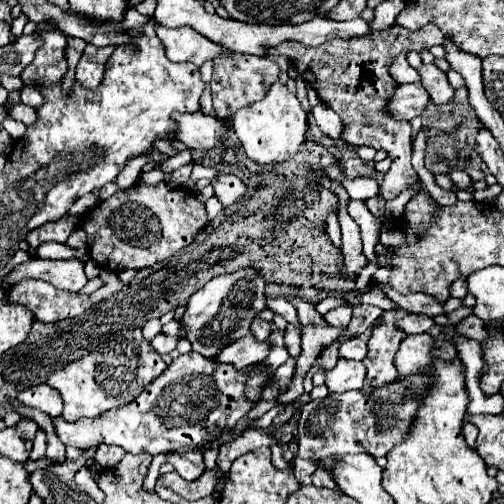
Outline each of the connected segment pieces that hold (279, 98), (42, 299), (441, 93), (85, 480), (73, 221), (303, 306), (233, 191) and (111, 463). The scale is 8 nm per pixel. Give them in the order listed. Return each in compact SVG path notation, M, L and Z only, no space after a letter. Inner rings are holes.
M275 81L269 87L265 99L247 105L245 109L239 109L231 117L231 123L237 137L243 143L247 157L259 165L271 165L271 163L281 163L297 153L299 145L305 141L307 113L303 111L295 93L289 91L287 85L283 85L281 81Z
M101 269L99 277L105 283L102 287L92 292L91 295L79 295L79 293L67 293L67 291L59 291L53 285L45 283L45 281L37 281L37 279L25 279L17 285L13 285L9 289L9 301L13 303L21 303L25 307L29 307L35 313L37 321L43 323L53 323L53 321L61 321L61 319L69 319L69 317L77 317L83 315L85 311L89 311L95 303L100 303L105 299L109 299L111 295L119 292L123 288L123 283L115 272L109 269ZM111 283L111 285L109 285Z
M421 65L419 69L419 75L421 75L421 85L425 87L425 91L429 93L431 101L441 105L441 103L447 103L451 97L453 97L453 87L449 85L445 73L441 69L437 69L435 65Z
M83 467L83 469L75 475L75 481L77 481L77 485L81 487L81 491L85 491L87 495L91 495L97 503L103 503L103 491L97 487L95 479L91 477L89 467Z
M65 215L65 217L61 217L61 221L45 223L43 227L35 229L33 233L29 233L29 237L25 237L25 241L29 243L31 249L37 249L41 243L47 243L47 241L65 243L67 237L71 235L71 231L77 227L77 221L79 221L79 217Z
M291 295L289 297L289 303L293 303L293 307L297 309L297 317L301 321L301 325L323 325L325 327L325 321L321 319L321 315L315 311L313 305L309 305L303 297L297 297L297 295Z
M219 173L215 179L211 179L215 197L223 203L223 207L229 207L231 203L235 203L239 197L243 197L247 193L245 183L241 183L235 175L225 175Z
M99 445L97 447L97 453L95 453L95 461L101 465L101 467L115 467L121 457L125 455L125 451L117 445Z

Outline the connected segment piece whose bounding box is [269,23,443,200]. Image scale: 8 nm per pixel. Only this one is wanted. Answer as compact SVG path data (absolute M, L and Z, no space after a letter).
M395 23L385 31L369 33L369 37L355 37L349 41L333 39L333 41L325 41L325 45L319 45L319 47L305 47L301 43L285 41L269 49L269 55L287 55L293 61L303 81L309 83L309 87L317 91L319 99L327 103L341 117L345 125L343 139L349 145L369 145L369 147L379 147L387 151L387 155L391 157L391 169L383 177L380 196L389 200L399 195L405 189L405 185L419 181L411 167L409 123L395 121L389 113L383 111L387 99L397 87L397 83L389 75L389 65L403 51L423 51L429 45L441 45L441 41L443 41L443 33L433 23L417 31L409 31Z

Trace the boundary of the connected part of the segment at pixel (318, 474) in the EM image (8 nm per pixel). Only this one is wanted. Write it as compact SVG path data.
M317 465L317 471L311 475L311 483L315 487L325 487L325 489L329 487L329 489L339 491L337 485L335 485L335 481L333 481L333 477L329 477L329 473L325 473L325 469L321 469L321 465Z

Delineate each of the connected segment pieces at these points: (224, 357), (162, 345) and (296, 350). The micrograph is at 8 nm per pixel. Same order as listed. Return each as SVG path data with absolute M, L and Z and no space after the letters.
M251 335L249 337L241 337L231 345L225 345L225 349L221 349L221 353L215 357L217 363L229 363L235 369L245 369L249 365L261 363L271 351L271 343L269 341L255 341Z
M159 333L153 341L151 341L151 345L153 345L153 349L159 353L159 355L163 355L163 353L169 353L169 351L173 351L175 347L177 347L177 337L169 337L169 335L165 335L165 333Z
M295 325L285 327L285 347L289 349L291 357L299 357L301 353L301 329Z

